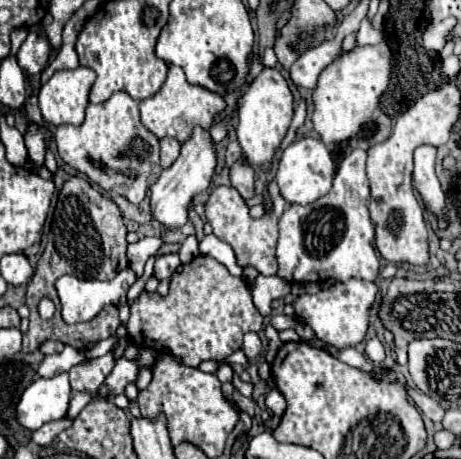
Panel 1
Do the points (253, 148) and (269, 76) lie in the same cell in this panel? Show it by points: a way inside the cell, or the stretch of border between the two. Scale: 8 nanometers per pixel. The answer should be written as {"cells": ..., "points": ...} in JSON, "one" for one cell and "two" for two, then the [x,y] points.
{"cells":"one","points":[[261,110]]}

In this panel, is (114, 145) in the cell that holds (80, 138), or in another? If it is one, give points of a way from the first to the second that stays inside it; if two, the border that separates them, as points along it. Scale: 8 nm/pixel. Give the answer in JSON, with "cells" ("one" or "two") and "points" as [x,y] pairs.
{"cells":"one","points":[[94,152]]}

